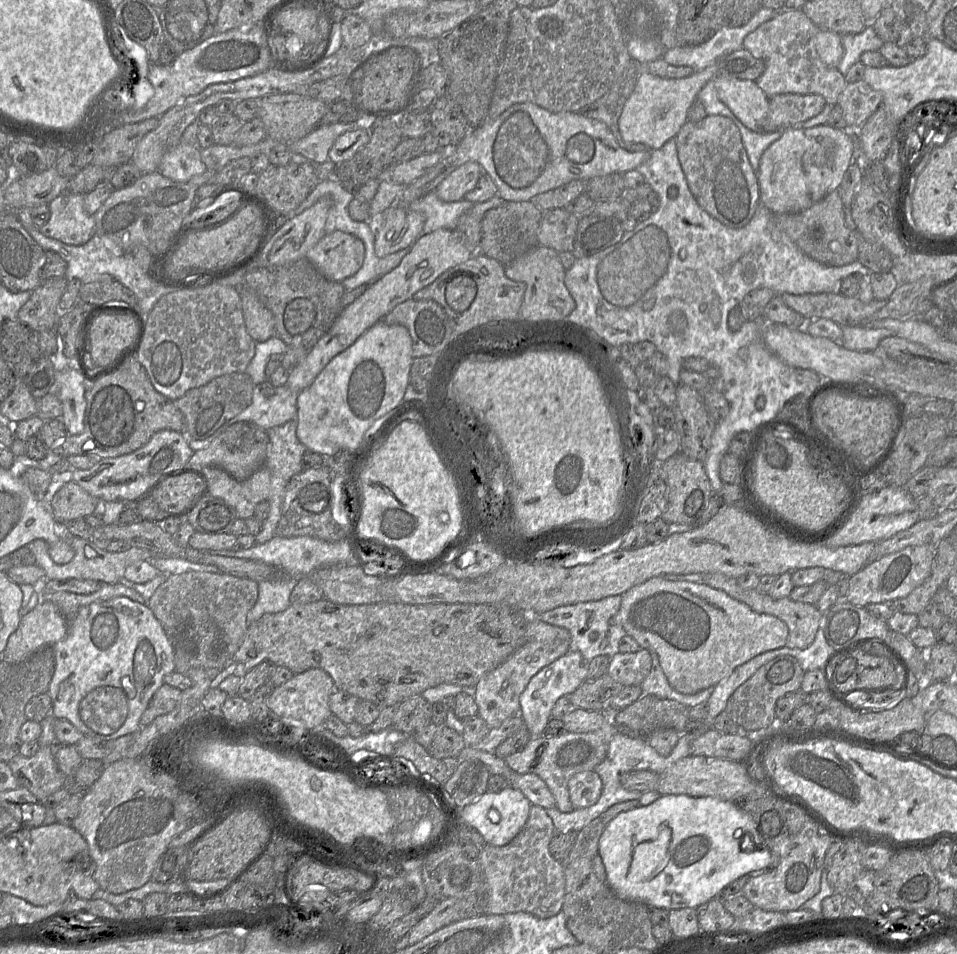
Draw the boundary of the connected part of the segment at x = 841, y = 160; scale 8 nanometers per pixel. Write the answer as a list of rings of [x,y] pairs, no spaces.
[[[817,125],[812,128],[788,127],[782,136],[772,143],[762,154],[758,182],[760,203],[772,213],[798,213],[822,200],[829,193],[838,190],[843,176],[854,161],[854,132]]]

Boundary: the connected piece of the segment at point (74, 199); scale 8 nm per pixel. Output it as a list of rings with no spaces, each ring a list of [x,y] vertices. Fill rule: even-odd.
[[[64,192],[49,203],[50,218],[38,228],[46,237],[79,246],[96,233],[94,216],[84,208],[84,195]]]

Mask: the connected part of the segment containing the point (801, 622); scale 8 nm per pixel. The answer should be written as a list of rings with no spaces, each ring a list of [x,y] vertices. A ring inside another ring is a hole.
[[[721,573],[701,574],[703,574],[703,583],[700,584],[723,590],[731,597],[747,604],[755,612],[773,615],[784,621],[789,629],[787,647],[805,649],[814,641],[822,617],[822,612],[815,604],[794,601],[790,597],[775,599],[769,593],[761,593],[756,589],[743,589],[738,585],[736,578]]]

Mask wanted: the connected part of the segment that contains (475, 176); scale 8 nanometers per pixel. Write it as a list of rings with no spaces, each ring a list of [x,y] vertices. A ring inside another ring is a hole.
[[[465,162],[454,169],[434,191],[445,202],[462,200],[475,188],[482,173],[482,167],[477,162]]]

